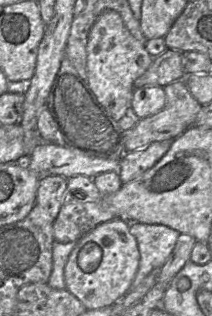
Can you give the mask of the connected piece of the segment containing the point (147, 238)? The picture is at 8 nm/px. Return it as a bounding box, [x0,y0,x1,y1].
[129,223,180,290]

